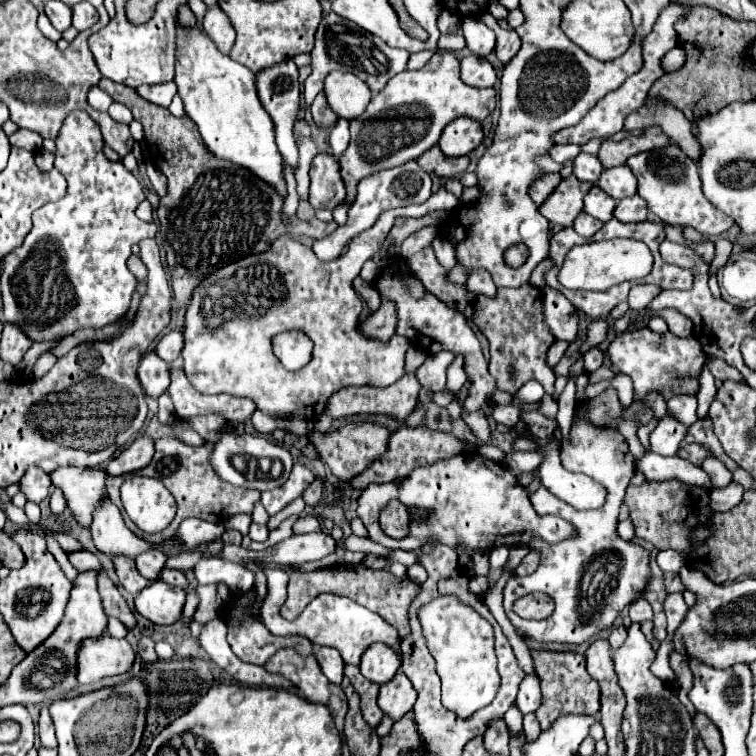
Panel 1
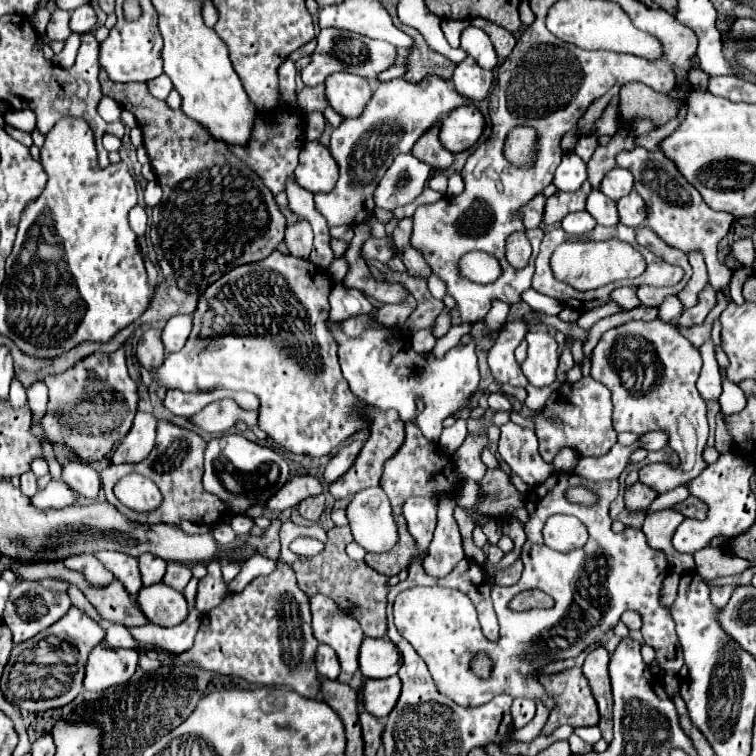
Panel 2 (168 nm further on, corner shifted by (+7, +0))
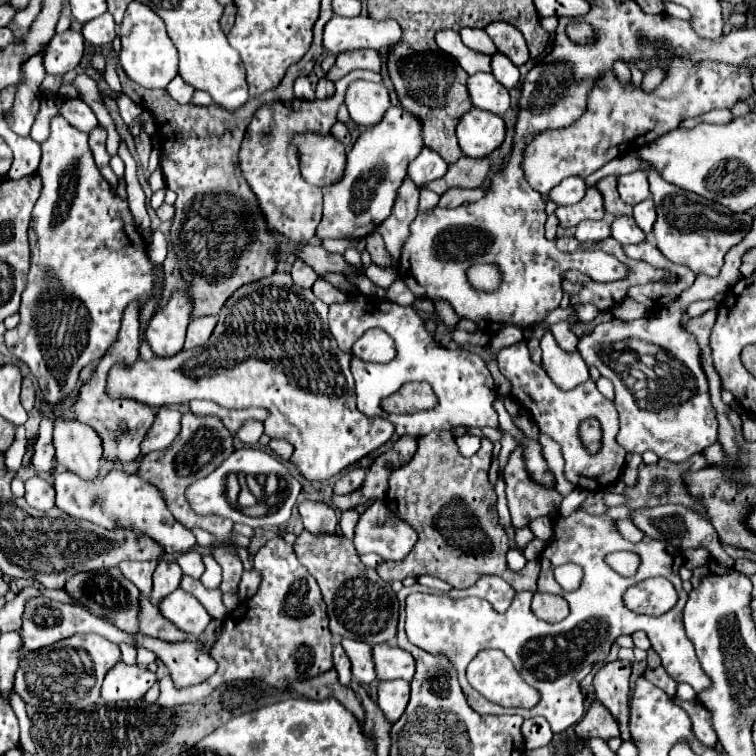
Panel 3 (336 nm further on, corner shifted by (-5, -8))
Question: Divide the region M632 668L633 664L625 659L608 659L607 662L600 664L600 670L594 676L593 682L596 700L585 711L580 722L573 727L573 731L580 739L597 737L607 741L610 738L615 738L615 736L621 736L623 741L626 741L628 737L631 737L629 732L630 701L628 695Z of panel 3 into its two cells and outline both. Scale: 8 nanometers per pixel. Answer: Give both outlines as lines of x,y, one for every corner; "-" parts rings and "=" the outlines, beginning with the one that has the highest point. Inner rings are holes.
608,659
600,664
594,676
595,697
617,720
623,741
631,737
629,732
629,692
633,664
628,660
=
597,699
585,711
580,722
573,727
573,731
580,739
597,737
607,741
621,736
617,720

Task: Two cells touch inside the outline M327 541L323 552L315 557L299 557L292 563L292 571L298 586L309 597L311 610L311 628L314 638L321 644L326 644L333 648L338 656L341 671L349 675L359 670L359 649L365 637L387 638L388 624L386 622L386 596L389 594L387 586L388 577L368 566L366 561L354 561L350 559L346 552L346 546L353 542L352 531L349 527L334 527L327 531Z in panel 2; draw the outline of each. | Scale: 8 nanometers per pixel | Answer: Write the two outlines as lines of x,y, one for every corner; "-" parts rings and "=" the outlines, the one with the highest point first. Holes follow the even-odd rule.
334,527
327,531
323,552
315,557
299,557
292,563
292,571
298,586
308,597
325,594
360,622
365,637
387,638
386,596
389,594
388,577
368,566
366,561
354,561
346,552
346,546
353,542
349,527
=
325,594
309,597
314,638
333,648
341,671
349,675
359,670
359,649
365,635
360,622

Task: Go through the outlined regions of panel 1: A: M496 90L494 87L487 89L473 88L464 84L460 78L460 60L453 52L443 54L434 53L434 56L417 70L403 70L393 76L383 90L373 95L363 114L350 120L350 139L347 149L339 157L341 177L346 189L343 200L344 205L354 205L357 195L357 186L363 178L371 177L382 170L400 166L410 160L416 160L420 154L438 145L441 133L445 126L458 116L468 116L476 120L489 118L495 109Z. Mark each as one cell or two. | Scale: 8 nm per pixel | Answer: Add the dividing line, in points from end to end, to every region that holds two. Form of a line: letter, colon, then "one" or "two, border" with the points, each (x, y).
A: one

